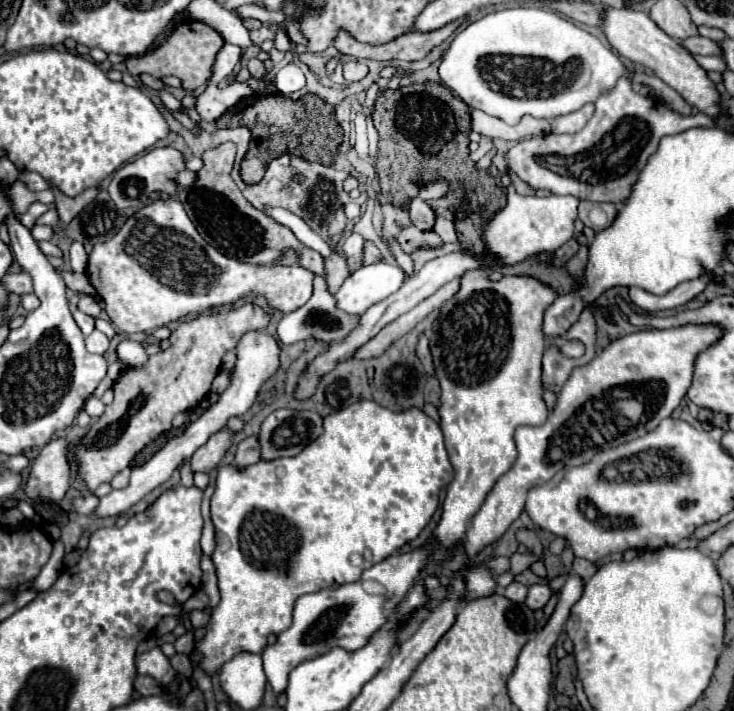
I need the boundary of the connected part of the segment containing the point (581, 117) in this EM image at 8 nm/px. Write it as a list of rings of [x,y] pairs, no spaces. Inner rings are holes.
[[[586,104],[576,112],[558,116],[558,118],[552,120],[552,132],[554,134],[578,132],[578,130],[582,130],[582,126],[586,126],[586,122],[592,118],[592,114],[594,114],[594,104]]]

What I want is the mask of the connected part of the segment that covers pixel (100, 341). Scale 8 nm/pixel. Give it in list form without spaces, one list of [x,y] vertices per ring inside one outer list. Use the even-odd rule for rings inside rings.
[[[94,330],[90,336],[86,336],[86,350],[92,354],[104,354],[108,350],[108,344],[110,344],[108,338],[98,330]]]

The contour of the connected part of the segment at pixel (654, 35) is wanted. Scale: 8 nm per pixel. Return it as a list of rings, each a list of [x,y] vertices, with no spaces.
[[[606,6],[602,12],[602,26],[600,26],[610,42],[610,46],[624,58],[632,60],[634,64],[646,66],[650,72],[654,72],[658,78],[662,78],[670,88],[674,88],[688,104],[696,106],[700,112],[718,116],[718,90],[714,88],[714,82],[706,76],[706,70],[698,66],[698,62],[692,58],[692,54],[678,44],[678,40],[670,38],[664,30],[656,26],[656,22],[638,10],[632,8],[612,8]]]

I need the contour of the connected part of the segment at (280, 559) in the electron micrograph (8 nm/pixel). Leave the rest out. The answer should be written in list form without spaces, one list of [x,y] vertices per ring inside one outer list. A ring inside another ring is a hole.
[[[360,400],[354,406],[348,406],[346,410],[338,410],[330,416],[324,418],[324,432],[310,444],[302,454],[294,458],[278,458],[278,462],[256,462],[248,466],[244,472],[238,472],[232,464],[224,466],[218,470],[216,478],[216,492],[212,496],[212,522],[216,528],[216,550],[212,554],[212,560],[216,564],[216,574],[218,574],[218,586],[220,586],[220,604],[212,612],[212,620],[208,624],[208,634],[196,642],[196,648],[204,654],[202,660],[202,670],[208,674],[214,674],[224,662],[232,660],[236,654],[250,652],[250,654],[260,654],[266,646],[266,638],[270,634],[280,634],[292,624],[292,610],[296,598],[302,594],[318,592],[330,584],[346,584],[358,580],[358,574],[362,570],[382,562],[390,554],[394,554],[398,548],[402,548],[406,542],[414,540],[424,526],[430,522],[432,514],[438,508],[438,496],[440,490],[446,488],[454,480],[454,466],[450,464],[450,458],[444,448],[442,440],[442,430],[438,422],[434,422],[430,416],[426,416],[420,408],[408,408],[402,412],[392,412],[372,400]]]

